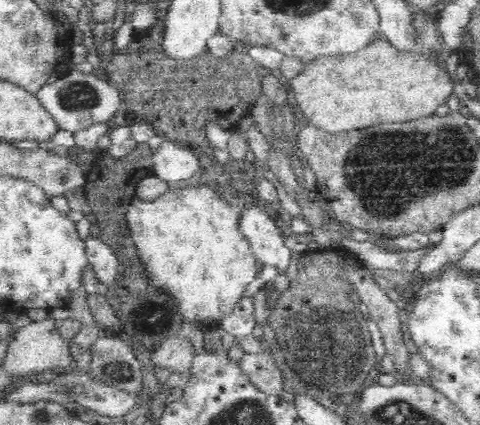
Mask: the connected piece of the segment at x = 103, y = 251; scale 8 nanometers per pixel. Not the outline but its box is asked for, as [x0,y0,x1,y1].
[85,234,120,286]

